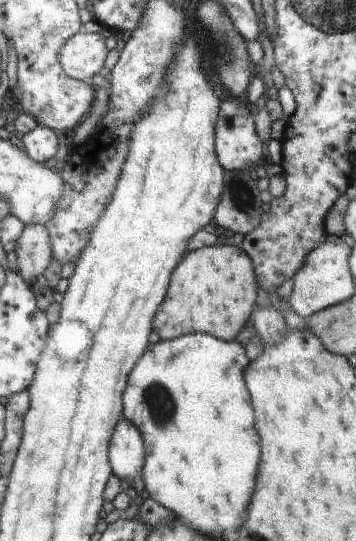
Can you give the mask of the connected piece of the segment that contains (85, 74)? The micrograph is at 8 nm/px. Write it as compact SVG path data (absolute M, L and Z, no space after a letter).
M77 33L61 53L61 63L71 77L88 81L99 75L111 50L107 48L107 38L97 33Z

